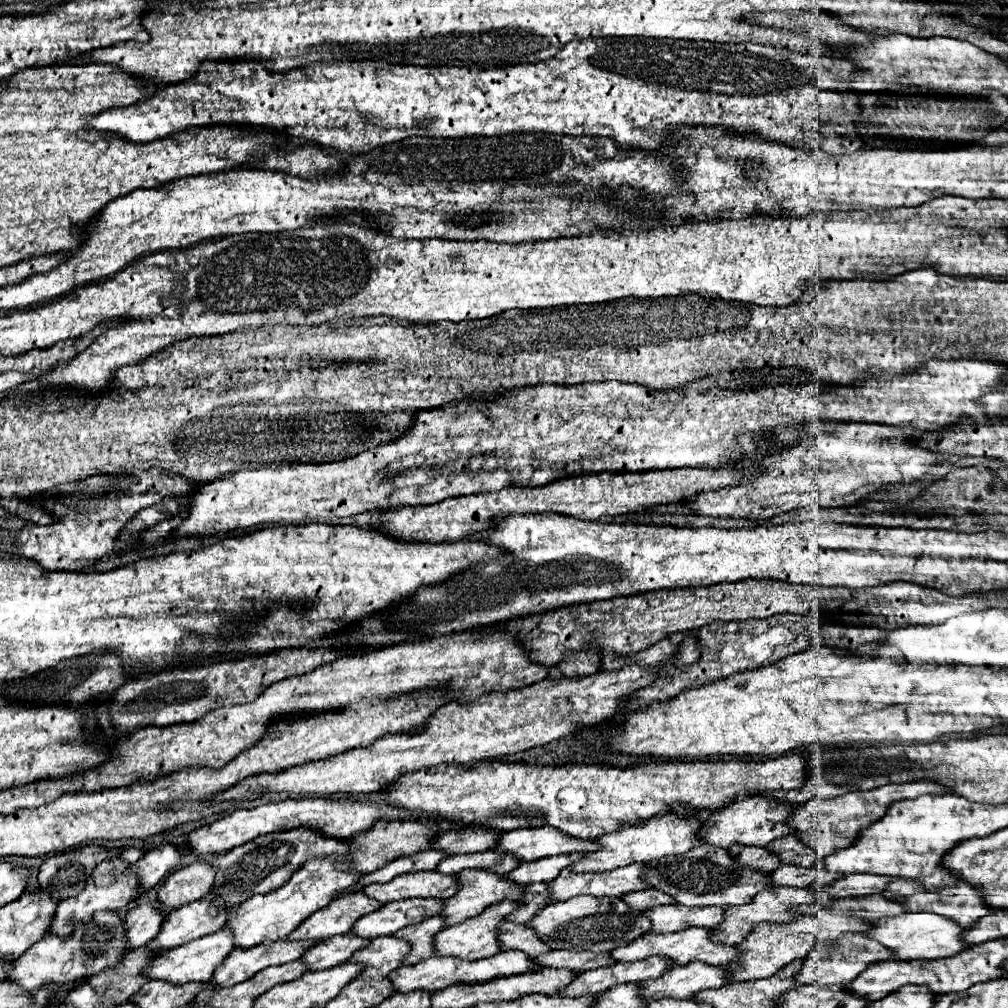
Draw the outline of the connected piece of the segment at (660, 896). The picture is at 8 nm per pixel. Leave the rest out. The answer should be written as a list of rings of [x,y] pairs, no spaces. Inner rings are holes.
[[[642,890],[642,892],[630,892],[630,894],[624,894],[622,900],[626,900],[626,904],[630,904],[630,908],[636,908],[636,910],[648,910],[652,906],[658,906],[658,904],[672,904],[674,900],[670,900],[670,896],[666,896],[664,892],[658,892],[658,890]]]

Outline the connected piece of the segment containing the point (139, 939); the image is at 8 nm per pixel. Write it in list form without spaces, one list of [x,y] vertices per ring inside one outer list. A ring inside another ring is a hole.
[[[142,904],[142,906],[132,908],[126,914],[124,924],[128,930],[126,934],[128,950],[134,950],[140,946],[146,946],[158,934],[158,928],[162,924],[162,914],[154,910],[150,904]]]

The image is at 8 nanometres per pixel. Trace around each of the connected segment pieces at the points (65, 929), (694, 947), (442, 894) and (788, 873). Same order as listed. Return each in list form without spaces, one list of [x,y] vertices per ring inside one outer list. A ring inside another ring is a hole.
[[[104,860],[100,862],[94,872],[90,874],[88,882],[86,882],[86,888],[74,896],[74,898],[66,898],[58,904],[56,908],[56,914],[52,918],[52,924],[50,924],[50,932],[60,936],[60,938],[66,938],[72,934],[74,930],[74,924],[78,922],[90,922],[94,912],[100,912],[100,910],[120,910],[124,908],[138,892],[138,886],[136,886],[136,878],[132,874],[126,874],[130,870],[130,866],[122,860]]]
[[[690,928],[686,932],[678,932],[678,934],[666,934],[666,936],[650,936],[644,934],[636,940],[632,940],[626,946],[618,946],[610,952],[610,956],[618,962],[634,962],[634,960],[644,960],[650,956],[662,956],[668,958],[674,964],[688,964],[688,962],[704,962],[710,966],[726,966],[728,962],[734,962],[740,952],[734,946],[724,946],[724,944],[714,944],[710,940],[710,928]]]
[[[434,870],[402,874],[388,884],[370,884],[362,892],[380,904],[406,898],[446,898],[454,894],[454,876]]]
[[[782,864],[774,872],[770,872],[768,878],[770,878],[772,886],[796,886],[796,888],[800,888],[800,886],[810,886],[812,882],[816,882],[820,878],[820,870]]]

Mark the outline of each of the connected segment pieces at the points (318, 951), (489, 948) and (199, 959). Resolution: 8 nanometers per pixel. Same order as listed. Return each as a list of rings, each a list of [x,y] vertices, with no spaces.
[[[342,934],[342,936],[332,936],[328,940],[316,942],[312,948],[308,948],[300,962],[306,964],[308,972],[316,972],[316,970],[328,970],[332,966],[338,966],[342,962],[346,962],[356,950],[368,946],[370,940],[352,936],[352,934]]]
[[[496,902],[490,908],[486,908],[484,912],[480,912],[478,916],[466,918],[464,922],[458,922],[450,928],[440,930],[434,936],[434,950],[438,956],[452,956],[452,958],[460,958],[460,960],[480,960],[480,958],[488,958],[500,952],[498,948],[498,938],[496,938],[496,926],[504,922],[504,916],[510,914],[518,904],[514,902]]]
[[[218,930],[214,934],[202,936],[198,940],[192,940],[184,946],[178,946],[170,952],[160,952],[150,966],[142,972],[150,980],[166,980],[168,984],[186,984],[186,982],[206,982],[214,974],[214,968],[222,964],[222,960],[230,954],[232,950],[232,938],[228,930]]]

